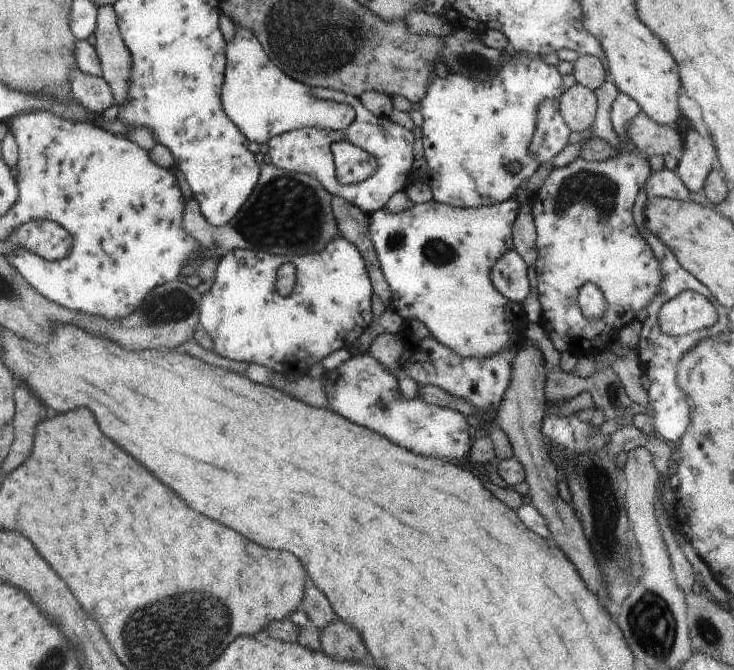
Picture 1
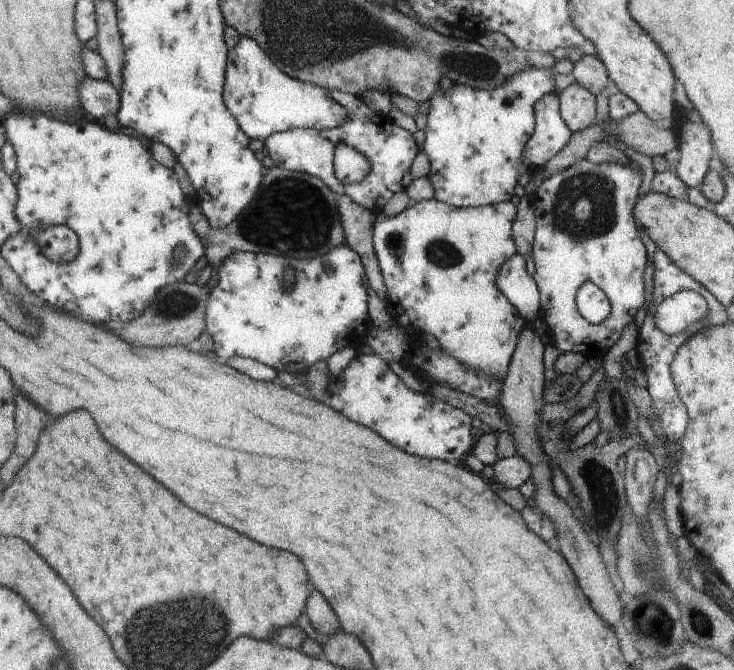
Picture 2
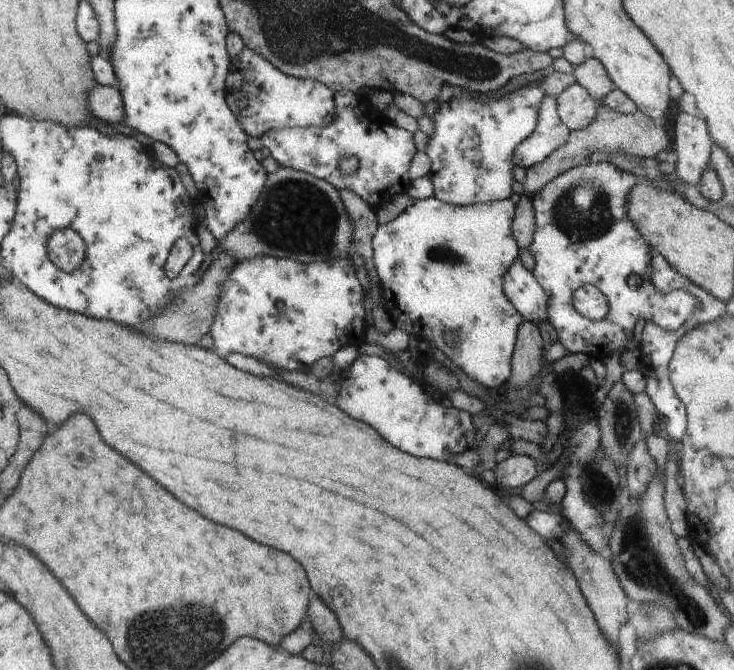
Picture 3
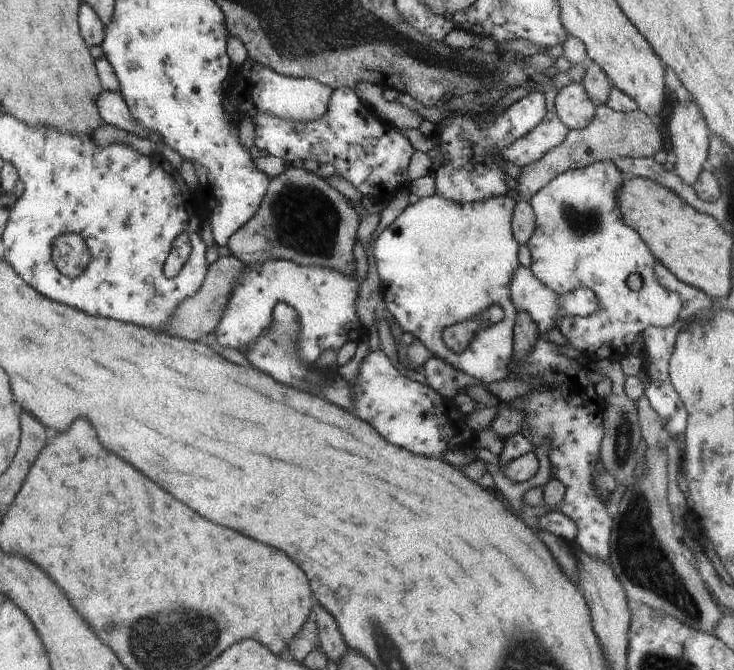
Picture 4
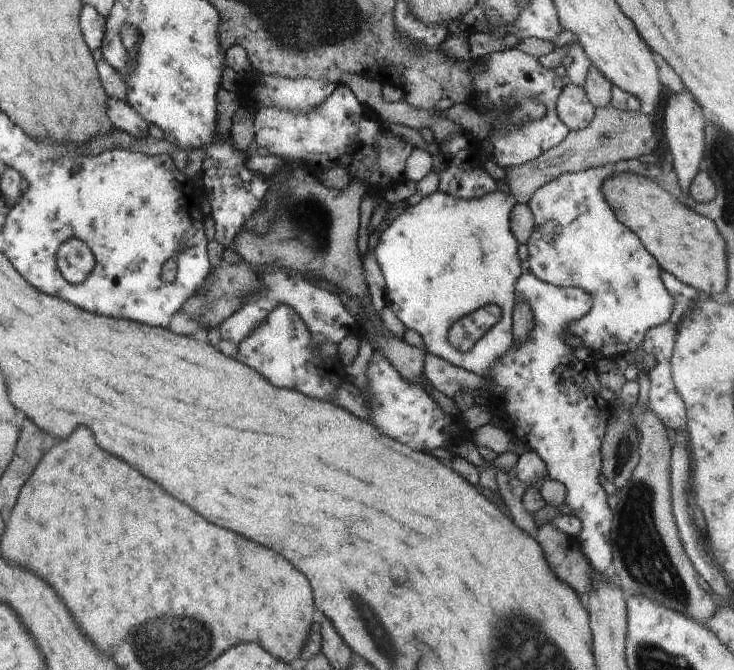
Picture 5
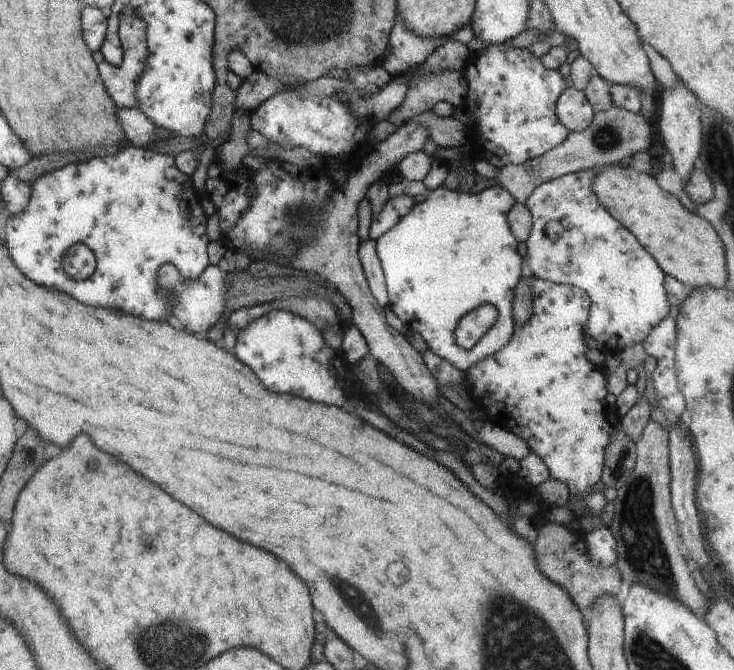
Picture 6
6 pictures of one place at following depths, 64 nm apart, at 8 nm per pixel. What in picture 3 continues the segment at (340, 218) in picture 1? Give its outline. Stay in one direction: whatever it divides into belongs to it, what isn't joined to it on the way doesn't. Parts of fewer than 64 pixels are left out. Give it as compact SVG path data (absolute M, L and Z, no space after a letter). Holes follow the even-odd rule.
M340 189L339 195L353 224L351 252L356 251L362 256L371 280L373 278L378 279L375 273L375 264L372 260L373 248L371 243L379 225L376 213L367 205L367 202L364 202L360 196L354 194L350 189Z

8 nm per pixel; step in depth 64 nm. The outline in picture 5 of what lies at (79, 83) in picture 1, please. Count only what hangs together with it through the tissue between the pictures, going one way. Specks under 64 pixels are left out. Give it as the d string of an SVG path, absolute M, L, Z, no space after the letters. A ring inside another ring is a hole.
M108 99L107 115L116 129L142 140L150 135L150 125L123 100Z

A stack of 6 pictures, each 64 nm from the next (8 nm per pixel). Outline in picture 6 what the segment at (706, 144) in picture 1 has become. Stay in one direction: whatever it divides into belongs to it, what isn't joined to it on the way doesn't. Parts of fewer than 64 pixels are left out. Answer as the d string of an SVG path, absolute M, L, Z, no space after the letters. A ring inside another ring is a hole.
M682 82L664 90L660 96L660 120L658 120L660 136L664 140L664 146L671 152L673 165L676 172L686 184L694 168L694 161L701 155L702 146L702 104L698 98L690 92L690 89Z

